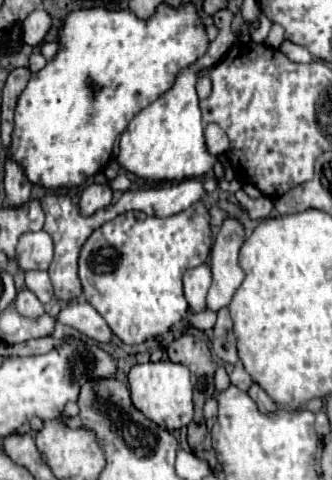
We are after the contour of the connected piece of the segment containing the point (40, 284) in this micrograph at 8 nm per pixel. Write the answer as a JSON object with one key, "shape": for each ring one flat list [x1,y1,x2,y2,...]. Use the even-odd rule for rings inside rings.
{"shape":[[27,271,25,273,25,285,27,285,27,289,31,289,37,295,37,299,41,303,49,303,51,301,53,285,49,281,47,271]]}

